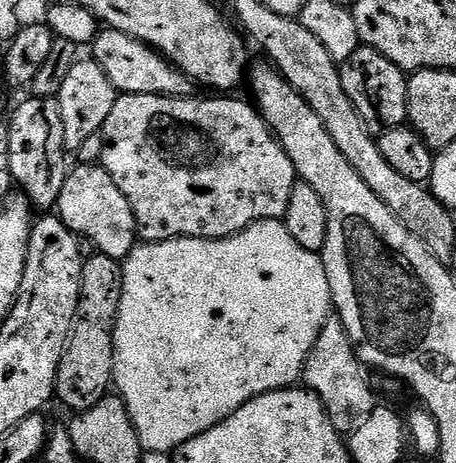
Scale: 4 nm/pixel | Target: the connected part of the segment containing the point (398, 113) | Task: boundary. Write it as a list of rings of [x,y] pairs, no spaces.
[[[360,47],[339,68],[343,91],[347,91],[347,99],[351,99],[359,119],[370,133],[380,135],[386,129],[406,124],[409,77],[399,67],[395,67],[391,59],[374,49]]]

